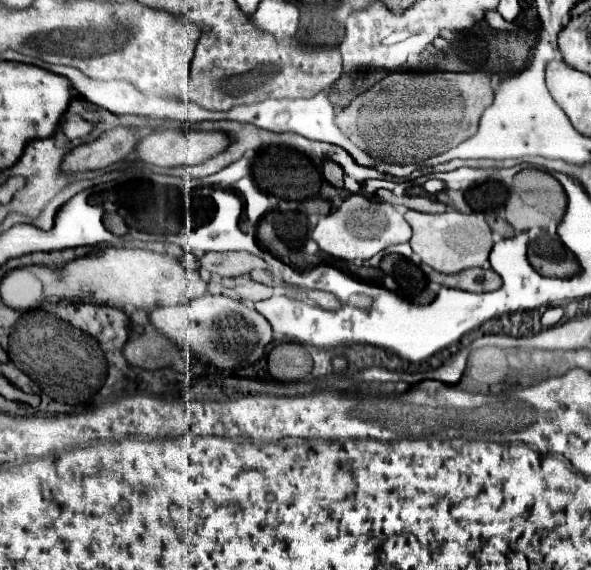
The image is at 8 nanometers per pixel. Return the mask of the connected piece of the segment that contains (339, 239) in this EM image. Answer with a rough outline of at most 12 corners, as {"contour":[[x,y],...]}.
{"contour":[[350,195],[320,217],[324,253],[366,261],[408,243],[412,229],[390,203]]}

